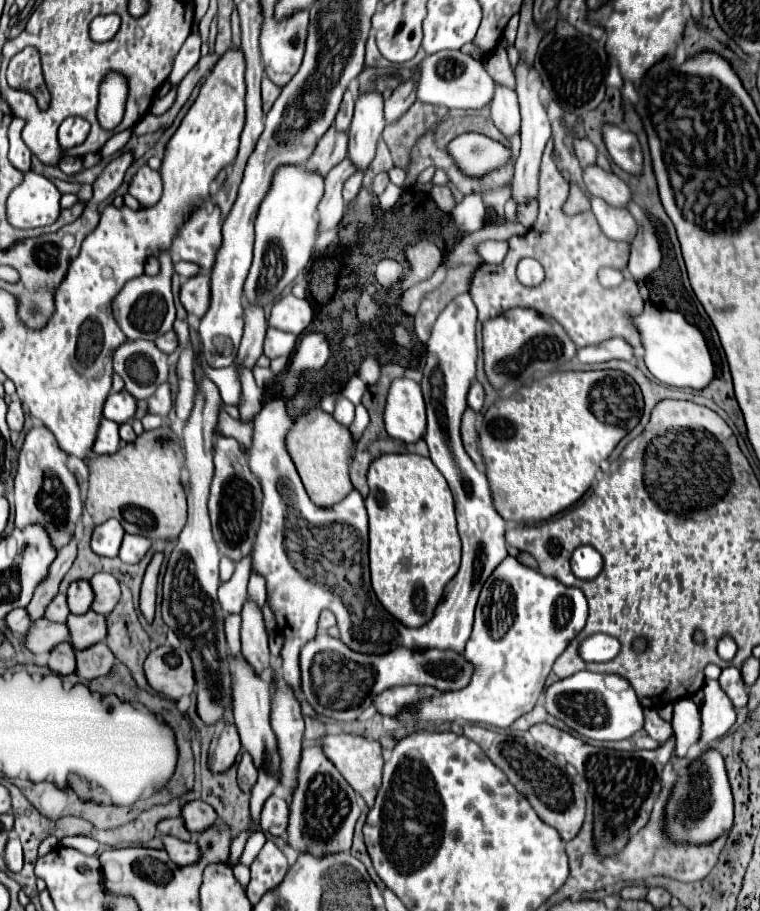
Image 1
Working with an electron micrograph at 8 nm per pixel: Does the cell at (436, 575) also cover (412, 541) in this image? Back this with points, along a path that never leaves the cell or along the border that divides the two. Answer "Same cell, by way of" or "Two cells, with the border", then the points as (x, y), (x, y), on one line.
Same cell, by way of (428, 560)

